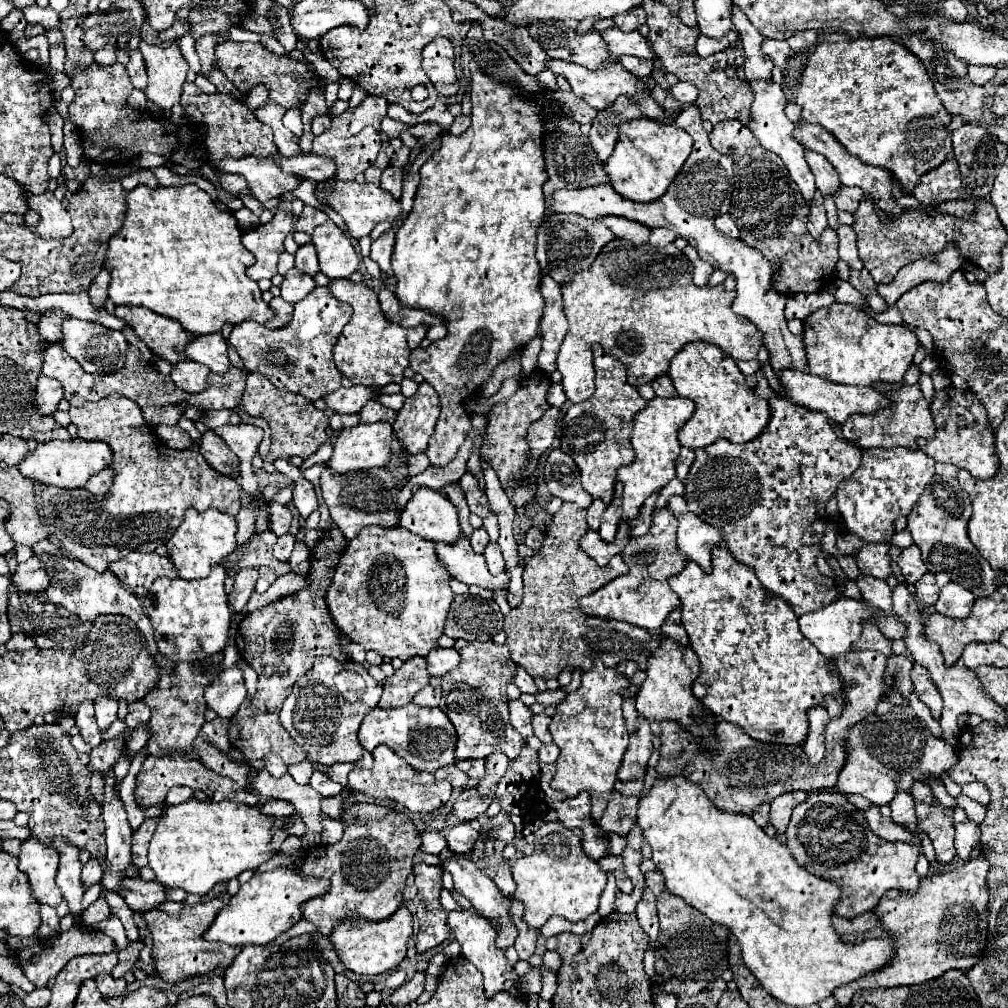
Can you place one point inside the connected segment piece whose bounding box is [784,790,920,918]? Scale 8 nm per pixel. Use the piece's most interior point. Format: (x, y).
(829, 836)

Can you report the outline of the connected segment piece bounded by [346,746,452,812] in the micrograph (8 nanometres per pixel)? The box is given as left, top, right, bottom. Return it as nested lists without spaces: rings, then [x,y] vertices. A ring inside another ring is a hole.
[[[386,746],[374,748],[372,756],[374,756],[372,770],[364,770],[364,768],[358,768],[358,764],[354,764],[354,770],[348,774],[348,784],[346,784],[350,790],[362,792],[370,798],[396,800],[400,806],[404,806],[410,812],[430,812],[430,810],[436,810],[448,802],[448,798],[452,794],[450,782],[436,780],[432,774],[418,772],[418,770],[410,768],[410,764],[406,764],[406,760],[396,756],[396,752]]]

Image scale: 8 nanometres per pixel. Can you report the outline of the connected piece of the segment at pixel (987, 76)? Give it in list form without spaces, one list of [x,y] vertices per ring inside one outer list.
[[[974,64],[968,66],[970,80],[972,80],[974,84],[978,84],[978,86],[986,84],[988,80],[992,80],[992,78],[994,78],[994,72],[996,72],[996,68],[990,68],[990,66],[974,66]]]

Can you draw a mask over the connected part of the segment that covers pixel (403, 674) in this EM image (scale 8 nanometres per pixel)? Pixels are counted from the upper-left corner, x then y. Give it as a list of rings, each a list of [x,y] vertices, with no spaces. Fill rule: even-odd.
[[[414,656],[402,664],[394,676],[384,680],[384,692],[378,708],[396,708],[412,702],[414,694],[428,684],[428,672],[422,656]]]

